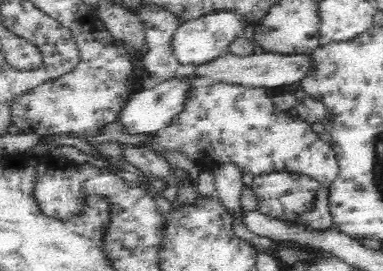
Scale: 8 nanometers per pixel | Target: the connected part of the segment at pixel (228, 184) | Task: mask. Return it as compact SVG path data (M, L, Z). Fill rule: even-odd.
M226 162L226 164L214 166L214 170L216 193L224 203L224 206L236 216L235 224L233 225L235 234L248 239L248 243L252 243L252 245L261 250L270 248L274 243L272 239L253 234L245 226L244 214L246 214L246 210L242 208L242 203L240 202L244 188L244 184L242 184L243 171L240 166L234 164L234 162Z

